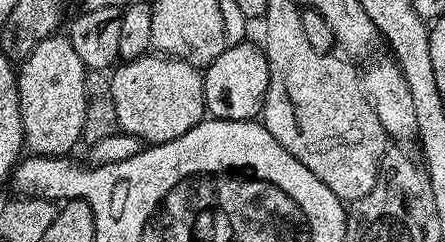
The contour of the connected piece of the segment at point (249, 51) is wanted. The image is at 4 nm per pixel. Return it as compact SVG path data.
M245 41L226 49L222 57L214 57L209 67L203 68L204 110L214 119L234 121L255 120L263 112L268 92L268 66L263 46Z

